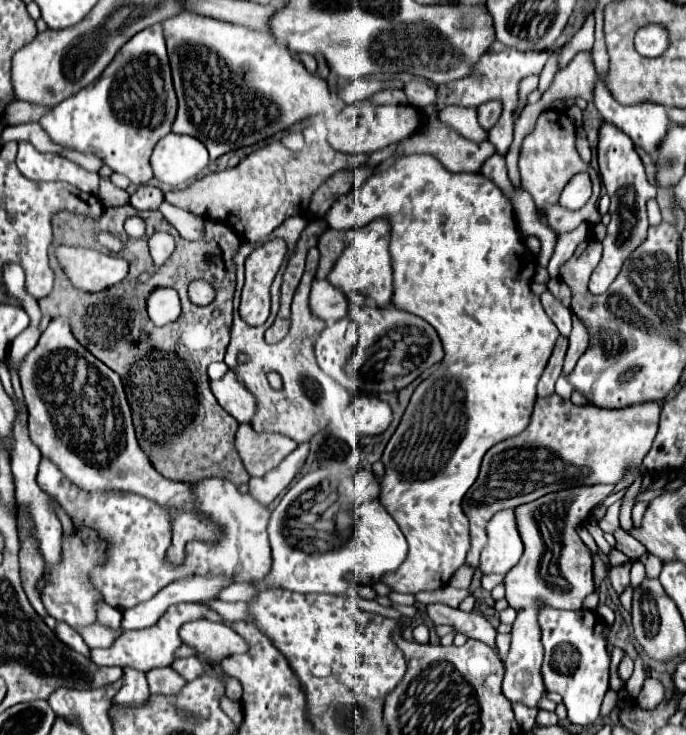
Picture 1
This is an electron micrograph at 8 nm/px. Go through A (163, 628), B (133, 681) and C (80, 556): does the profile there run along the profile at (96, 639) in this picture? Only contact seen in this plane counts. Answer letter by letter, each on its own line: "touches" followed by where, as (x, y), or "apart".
A: touches (108, 646)
B: apart
C: touches (86, 626)

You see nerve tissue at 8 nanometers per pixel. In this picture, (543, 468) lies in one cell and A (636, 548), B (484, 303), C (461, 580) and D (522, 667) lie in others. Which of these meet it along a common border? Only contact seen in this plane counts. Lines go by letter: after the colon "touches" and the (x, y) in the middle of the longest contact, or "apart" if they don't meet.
A: apart
B: touches (479, 472)
C: touches (470, 564)
D: touches (563, 490)

